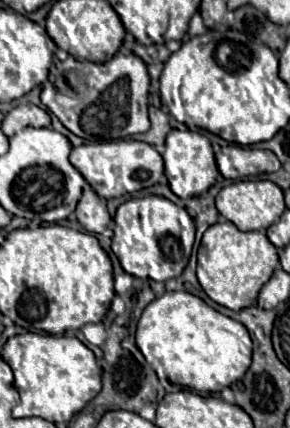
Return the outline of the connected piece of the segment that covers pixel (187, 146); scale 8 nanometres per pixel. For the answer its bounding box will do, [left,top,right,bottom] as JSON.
[162,129,218,199]

